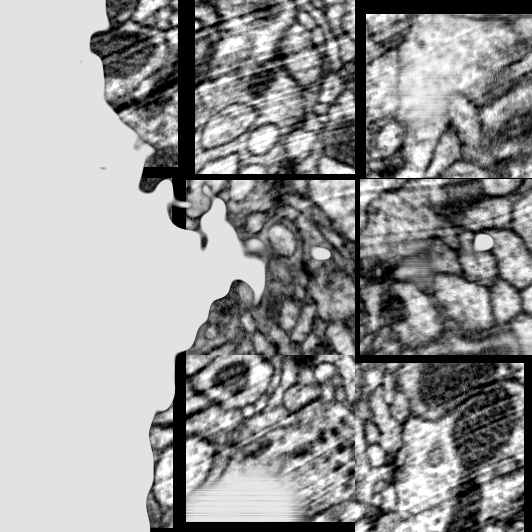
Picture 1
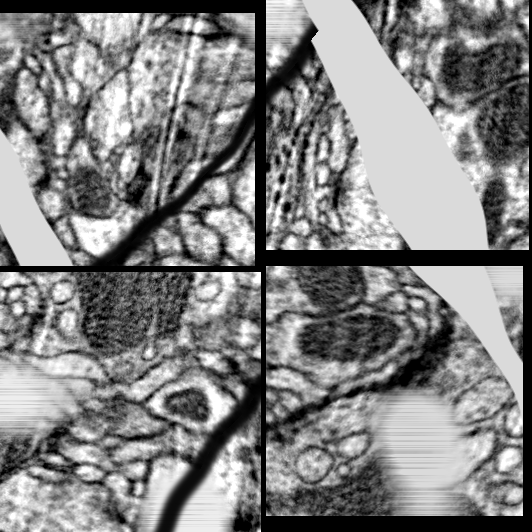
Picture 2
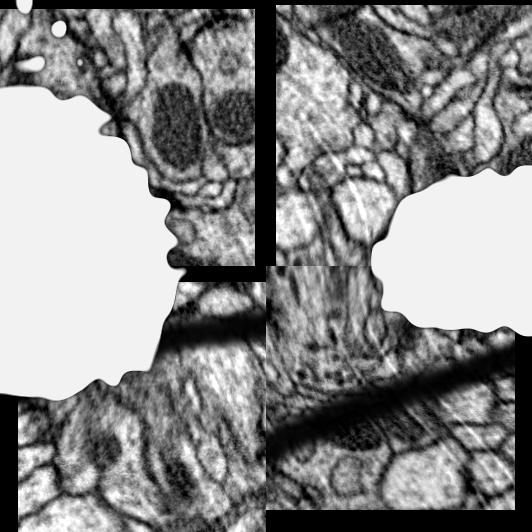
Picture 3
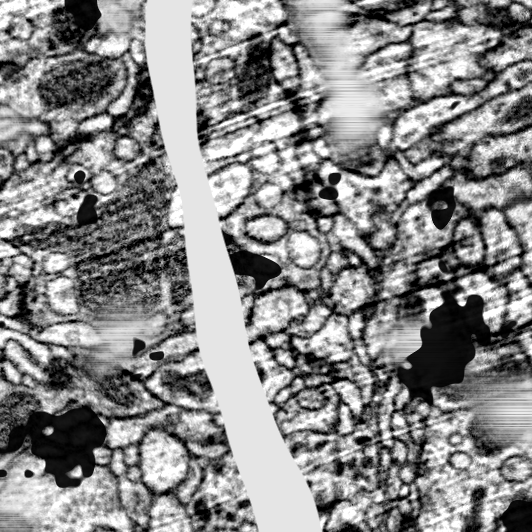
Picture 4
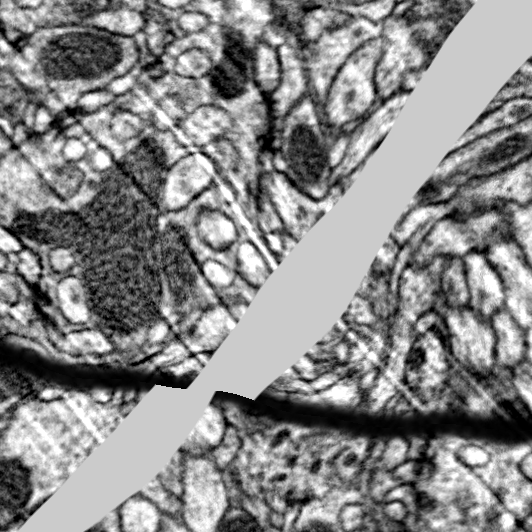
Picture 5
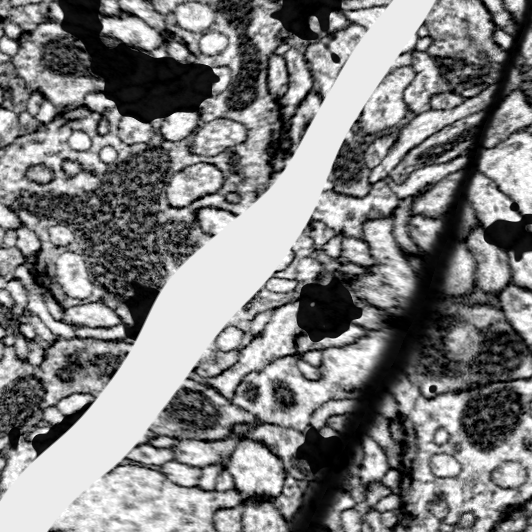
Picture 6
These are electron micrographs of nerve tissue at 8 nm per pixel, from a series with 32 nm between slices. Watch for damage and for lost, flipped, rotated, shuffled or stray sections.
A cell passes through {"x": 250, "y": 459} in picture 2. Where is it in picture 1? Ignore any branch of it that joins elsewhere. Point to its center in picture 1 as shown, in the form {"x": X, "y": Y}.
{"x": 296, "y": 472}

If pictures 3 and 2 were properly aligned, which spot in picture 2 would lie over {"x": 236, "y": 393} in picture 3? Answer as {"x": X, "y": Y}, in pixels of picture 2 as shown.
{"x": 179, "y": 61}

